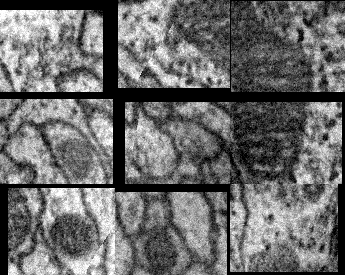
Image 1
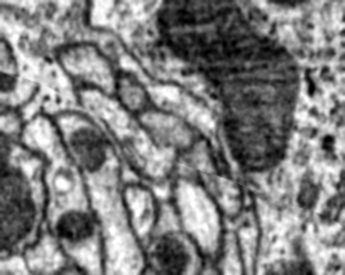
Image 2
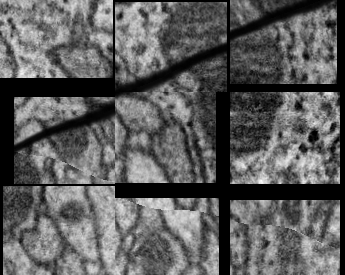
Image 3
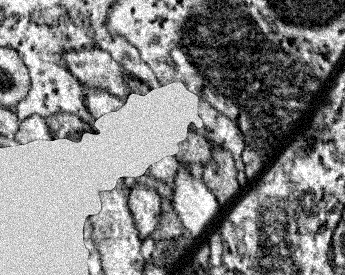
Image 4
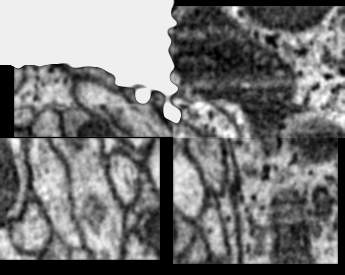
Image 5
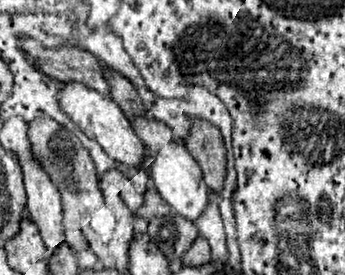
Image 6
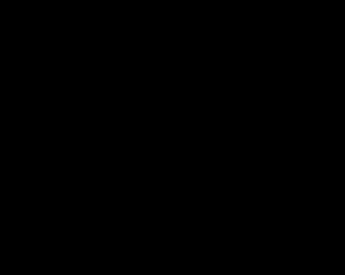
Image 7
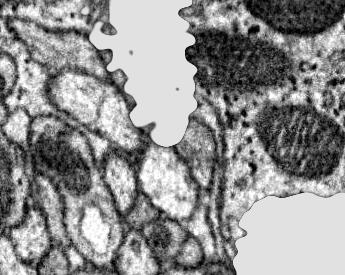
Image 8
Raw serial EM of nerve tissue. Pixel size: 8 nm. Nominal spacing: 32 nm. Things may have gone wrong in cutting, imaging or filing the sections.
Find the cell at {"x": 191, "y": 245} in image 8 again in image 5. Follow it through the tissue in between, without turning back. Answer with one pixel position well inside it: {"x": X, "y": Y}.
{"x": 198, "y": 252}

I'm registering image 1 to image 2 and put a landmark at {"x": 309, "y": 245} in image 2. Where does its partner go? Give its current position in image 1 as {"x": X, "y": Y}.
{"x": 293, "y": 226}

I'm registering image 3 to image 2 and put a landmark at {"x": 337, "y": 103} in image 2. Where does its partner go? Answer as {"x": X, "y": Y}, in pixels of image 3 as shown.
{"x": 326, "y": 99}

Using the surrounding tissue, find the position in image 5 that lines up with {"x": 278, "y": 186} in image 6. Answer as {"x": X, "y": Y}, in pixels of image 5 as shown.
{"x": 276, "y": 182}

